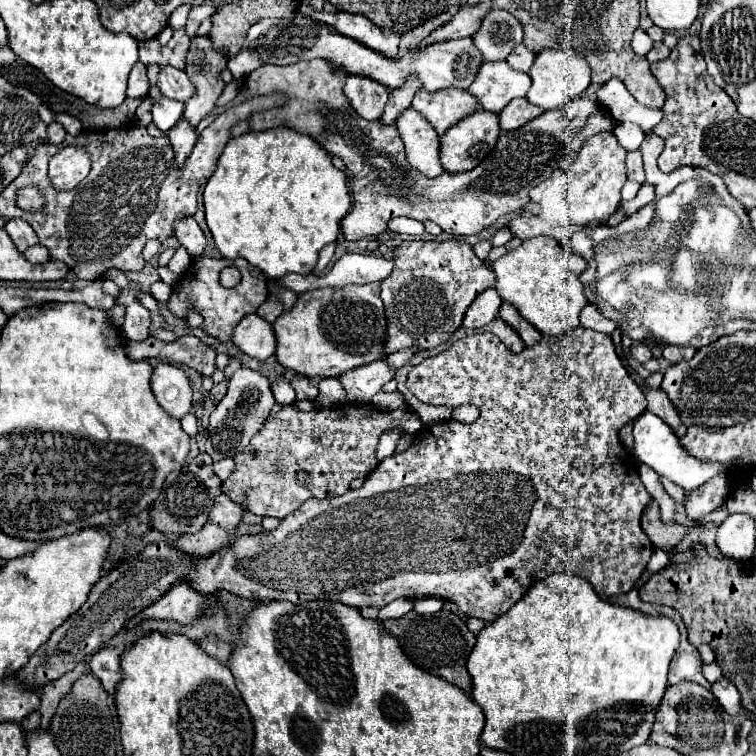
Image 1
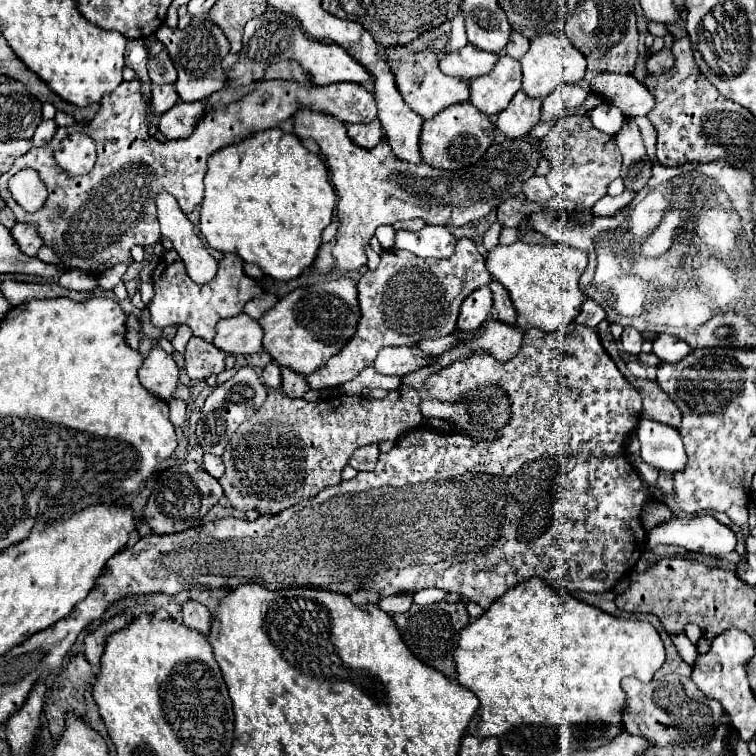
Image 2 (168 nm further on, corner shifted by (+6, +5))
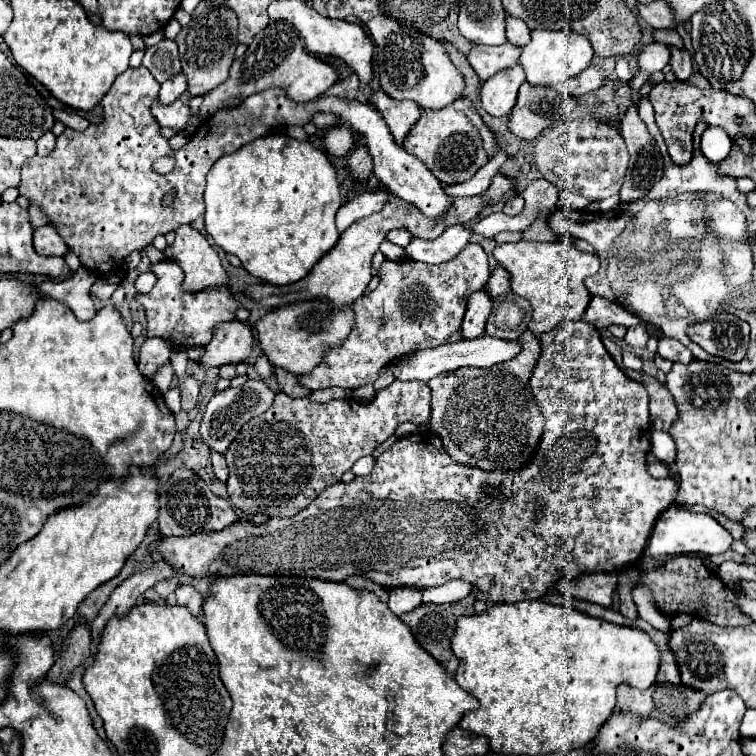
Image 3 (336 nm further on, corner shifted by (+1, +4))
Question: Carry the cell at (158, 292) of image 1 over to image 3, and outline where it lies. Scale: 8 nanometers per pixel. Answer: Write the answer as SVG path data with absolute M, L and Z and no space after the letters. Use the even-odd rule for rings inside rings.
M148 270L148 272L144 272L144 274L138 276L138 280L136 280L136 290L138 290L140 294L144 294L144 292L150 292L150 290L154 288L154 284L156 284L156 276Z

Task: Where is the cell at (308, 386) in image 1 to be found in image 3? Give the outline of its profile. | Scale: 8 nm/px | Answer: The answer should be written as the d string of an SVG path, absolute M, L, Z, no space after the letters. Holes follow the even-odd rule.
M276 368L274 374L276 374L276 380L278 380L278 386L280 386L282 392L286 392L288 396L302 398L302 396L308 396L308 394L310 394L308 388L304 388L304 386L298 384L298 378L296 378L294 374L290 374L290 372L282 370L282 368Z

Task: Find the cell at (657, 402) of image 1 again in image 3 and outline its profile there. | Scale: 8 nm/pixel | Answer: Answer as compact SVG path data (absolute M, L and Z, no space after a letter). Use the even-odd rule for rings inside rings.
M624 370L632 380L638 380L640 384L644 384L644 388L650 394L650 422L654 430L664 430L668 432L672 428L672 424L676 422L676 404L672 394L668 392L668 388L664 384L660 384L656 378L644 374L644 372L632 372L632 370Z

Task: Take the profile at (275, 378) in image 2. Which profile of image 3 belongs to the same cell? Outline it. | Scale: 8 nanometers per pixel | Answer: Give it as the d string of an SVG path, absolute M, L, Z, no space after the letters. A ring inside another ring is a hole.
M260 356L258 360L256 360L256 372L260 374L260 378L264 378L264 380L268 380L268 378L272 378L274 376L274 366L270 364L270 360L266 358L266 356Z

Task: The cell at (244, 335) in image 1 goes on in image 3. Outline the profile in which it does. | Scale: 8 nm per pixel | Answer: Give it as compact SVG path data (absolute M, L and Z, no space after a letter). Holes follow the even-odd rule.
M240 320L218 324L212 342L206 346L206 352L200 358L200 366L214 368L220 364L238 364L250 356L254 344L256 332L250 324Z

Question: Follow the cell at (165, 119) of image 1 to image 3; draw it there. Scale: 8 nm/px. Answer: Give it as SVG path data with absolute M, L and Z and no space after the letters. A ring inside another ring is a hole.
M178 74L172 76L170 80L166 80L160 88L160 102L162 104L172 104L174 100L178 100L182 94L186 92L186 76Z

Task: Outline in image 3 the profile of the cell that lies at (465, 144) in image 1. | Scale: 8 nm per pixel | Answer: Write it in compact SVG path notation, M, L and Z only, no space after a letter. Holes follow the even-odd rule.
M458 98L442 110L424 110L404 140L404 150L420 158L440 182L460 184L470 180L494 156L496 142L494 134L482 122L474 104L468 98ZM482 134L486 134L486 148Z

